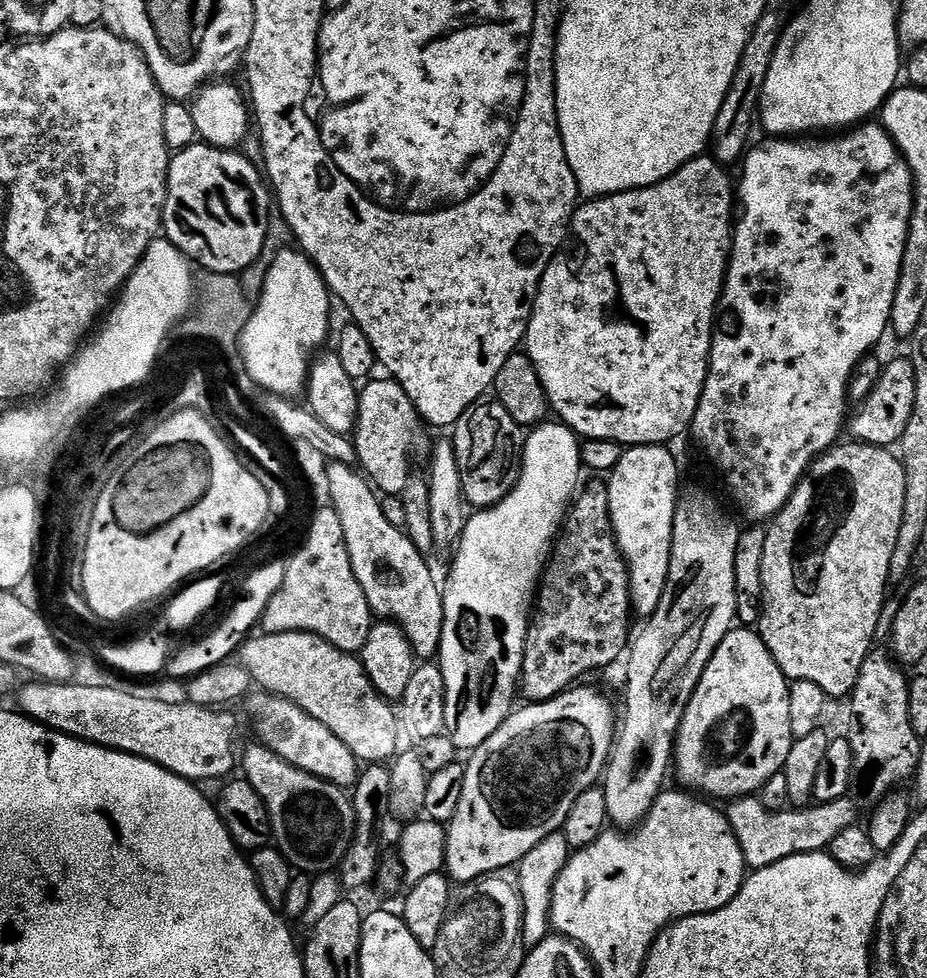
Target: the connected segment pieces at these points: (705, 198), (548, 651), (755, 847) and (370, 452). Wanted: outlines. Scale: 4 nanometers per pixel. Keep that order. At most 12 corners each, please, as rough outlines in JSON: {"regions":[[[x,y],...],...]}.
{"regions":[[[711,155],[581,203],[526,355],[584,440],[692,427],[734,235]],[[607,483],[579,489],[520,671],[552,700],[630,644]],[[755,795],[726,815],[749,869],[819,852],[857,823],[847,799],[771,812]],[[391,378],[359,389],[359,469],[377,493],[403,497],[429,425]]]}

